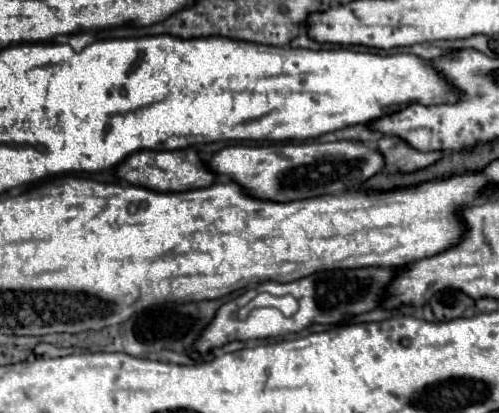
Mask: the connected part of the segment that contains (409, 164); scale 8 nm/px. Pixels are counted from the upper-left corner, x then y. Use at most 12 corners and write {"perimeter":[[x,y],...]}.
{"perimeter":[[382,137],[378,151],[386,171],[414,173],[442,157],[440,151],[420,153],[398,137]]}

